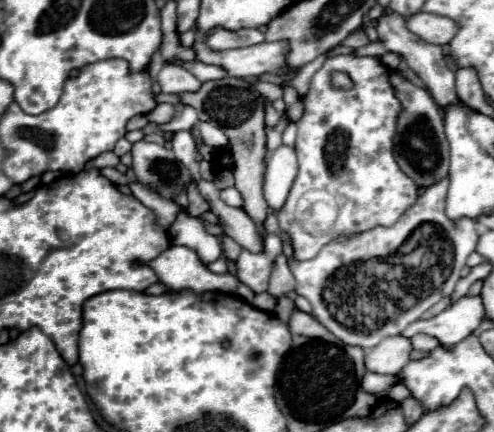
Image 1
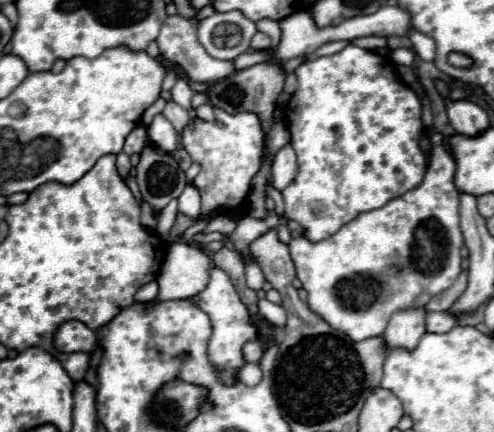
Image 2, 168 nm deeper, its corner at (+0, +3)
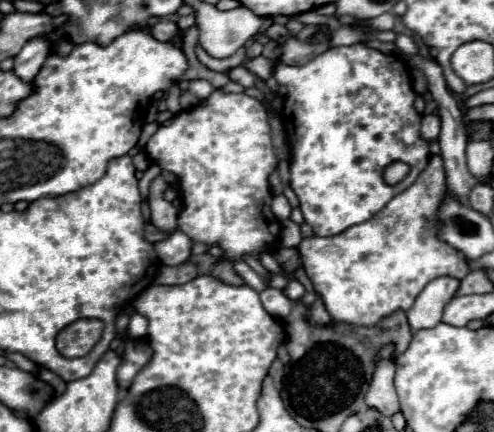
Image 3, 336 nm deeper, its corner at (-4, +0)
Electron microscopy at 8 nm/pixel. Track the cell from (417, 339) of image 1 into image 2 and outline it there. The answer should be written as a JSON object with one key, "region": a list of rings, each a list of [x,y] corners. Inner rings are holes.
{"region":[[[434,312],[426,316],[426,332],[432,334],[444,334],[456,326],[456,320],[448,316],[446,312]]]}

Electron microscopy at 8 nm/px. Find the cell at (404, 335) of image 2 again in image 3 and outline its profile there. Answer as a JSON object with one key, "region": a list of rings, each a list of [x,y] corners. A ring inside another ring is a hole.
{"region":[[[436,277],[430,281],[424,291],[416,297],[412,309],[408,309],[408,323],[412,331],[430,329],[442,319],[446,303],[456,295],[460,279],[456,277]]]}

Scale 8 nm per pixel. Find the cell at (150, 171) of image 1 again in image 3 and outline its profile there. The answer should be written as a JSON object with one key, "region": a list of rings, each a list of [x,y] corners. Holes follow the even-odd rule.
{"region":[[[156,177],[150,185],[150,197],[148,197],[148,203],[150,203],[150,211],[152,211],[152,223],[172,235],[176,231],[176,217],[178,217],[178,211],[172,203],[166,203],[164,201],[164,191],[166,191],[168,183],[162,179],[162,177]]]}

